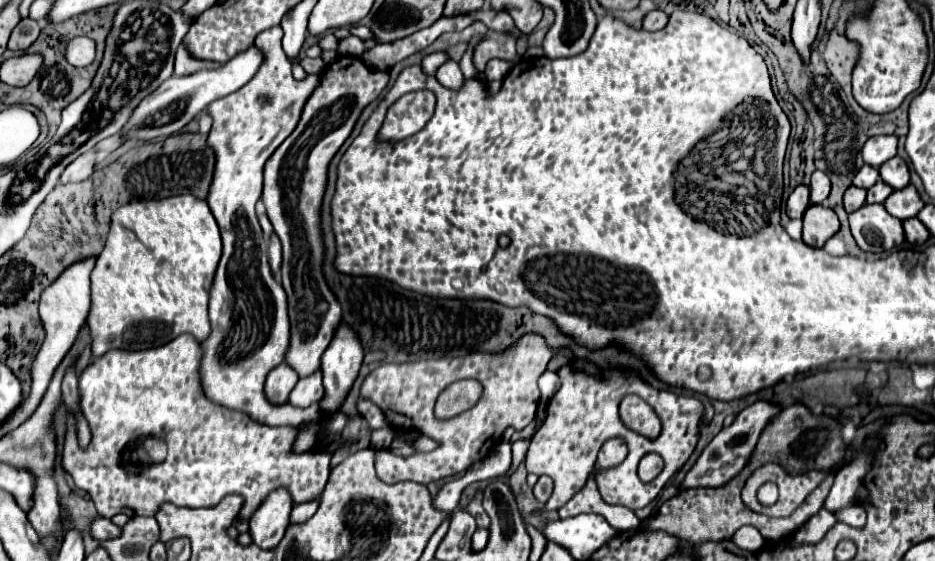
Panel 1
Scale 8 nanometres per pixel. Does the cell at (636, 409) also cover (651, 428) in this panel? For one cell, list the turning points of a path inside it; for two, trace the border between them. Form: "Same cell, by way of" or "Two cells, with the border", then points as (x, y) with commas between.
Same cell, by way of (650, 414)

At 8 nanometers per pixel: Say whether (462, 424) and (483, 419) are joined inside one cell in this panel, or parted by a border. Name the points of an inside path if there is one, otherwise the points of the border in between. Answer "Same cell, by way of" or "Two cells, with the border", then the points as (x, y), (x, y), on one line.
Same cell, by way of (472, 425)

